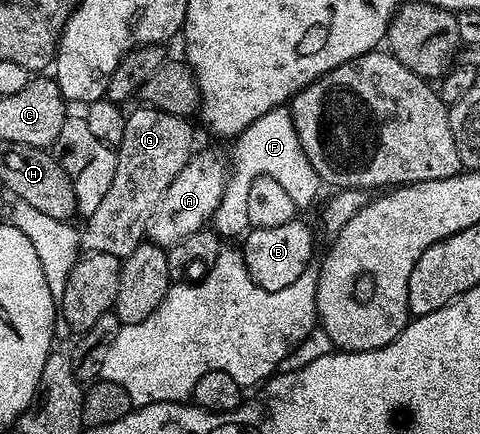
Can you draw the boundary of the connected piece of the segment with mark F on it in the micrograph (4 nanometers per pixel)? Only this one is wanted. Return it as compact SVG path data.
M286 105L265 112L249 128L245 128L234 139L235 162L233 158L233 173L228 177L227 187L223 193L221 204L215 210L213 229L224 239L242 239L249 229L249 188L253 180L258 178L275 178L285 192L293 199L297 208L307 206L319 194L321 179L319 173L309 162L301 140L297 138L297 128L291 119L290 109Z

